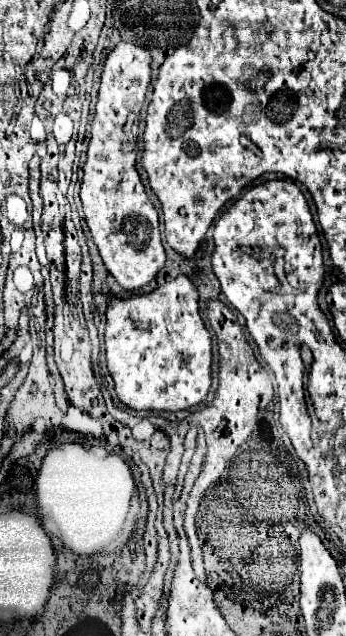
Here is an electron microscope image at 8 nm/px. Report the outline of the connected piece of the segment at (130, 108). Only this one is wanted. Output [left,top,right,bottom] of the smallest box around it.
[81,43,166,289]

